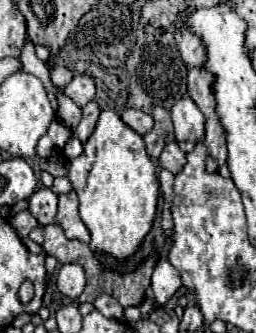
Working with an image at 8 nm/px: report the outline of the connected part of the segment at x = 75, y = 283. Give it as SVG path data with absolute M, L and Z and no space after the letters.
M61 264L59 272L57 272L57 290L65 296L75 300L83 288L85 288L85 270L79 264Z

